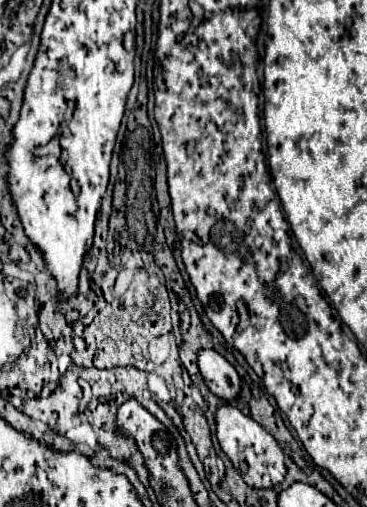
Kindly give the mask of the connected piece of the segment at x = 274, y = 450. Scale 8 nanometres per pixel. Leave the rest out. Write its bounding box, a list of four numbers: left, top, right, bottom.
[217,403,287,489]

